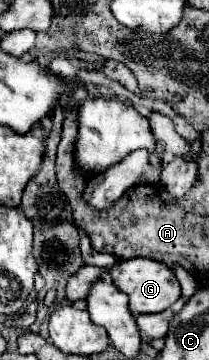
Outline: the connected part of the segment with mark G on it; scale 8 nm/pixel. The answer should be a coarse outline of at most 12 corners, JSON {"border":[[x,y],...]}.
{"border":[[133,257],[111,269],[133,315],[165,311],[181,295],[175,273]]}

